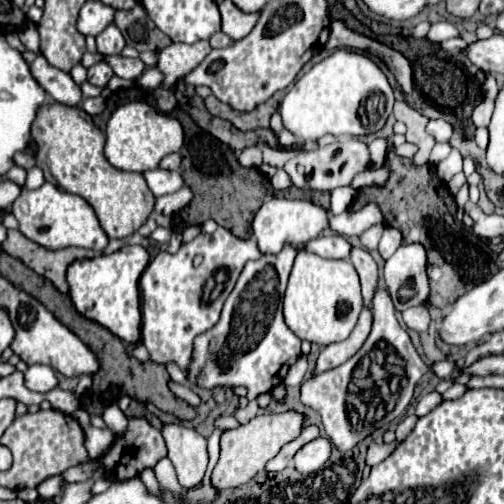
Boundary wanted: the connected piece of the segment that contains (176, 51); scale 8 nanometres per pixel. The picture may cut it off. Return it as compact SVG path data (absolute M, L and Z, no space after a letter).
M199 40L195 44L171 44L163 48L157 62L157 70L163 74L163 82L159 88L173 88L179 80L193 72L209 52L211 46L207 40Z

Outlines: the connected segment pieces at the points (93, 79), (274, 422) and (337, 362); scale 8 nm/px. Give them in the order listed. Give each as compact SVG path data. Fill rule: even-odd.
M99 62L87 70L87 80L99 88L103 88L111 80L111 76L113 76L113 70L105 62Z
M289 410L289 412L281 412L281 414L263 414L263 416L255 416L253 420L249 420L247 424L239 426L237 430L227 430L221 436L221 458L211 474L211 480L217 488L237 488L247 484L257 472L261 472L265 468L265 464L277 456L277 452L289 444L291 440L295 440L301 430L303 430L303 420L305 416L301 412Z
M363 308L361 316L359 316L359 322L353 328L353 332L349 334L349 338L343 340L343 342L329 344L329 346L323 348L323 352L319 354L319 360L317 360L315 374L325 372L325 370L331 370L335 366L341 366L343 362L347 362L365 344L369 332L371 332L371 322L373 322L371 308Z

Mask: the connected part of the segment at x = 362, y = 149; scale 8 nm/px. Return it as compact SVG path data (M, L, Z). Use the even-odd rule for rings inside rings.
M339 140L329 146L319 146L311 152L301 152L285 164L287 174L297 188L311 188L319 192L331 192L337 186L349 186L351 178L369 166L369 150L361 140Z

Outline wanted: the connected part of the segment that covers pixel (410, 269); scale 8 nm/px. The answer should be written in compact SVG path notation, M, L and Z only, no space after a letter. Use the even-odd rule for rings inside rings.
M403 244L385 262L385 282L397 312L427 304L429 284L425 268L427 256L421 244Z

